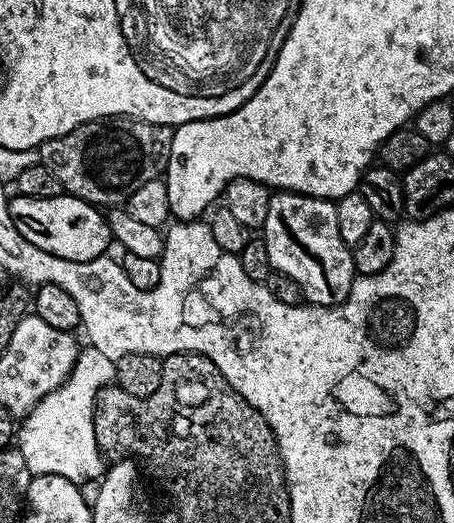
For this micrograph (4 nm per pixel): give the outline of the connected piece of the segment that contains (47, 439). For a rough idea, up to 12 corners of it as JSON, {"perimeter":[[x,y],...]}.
{"perimeter":[[84,346],[64,385],[20,422],[29,473],[78,485],[107,469],[98,393],[116,362]]}

